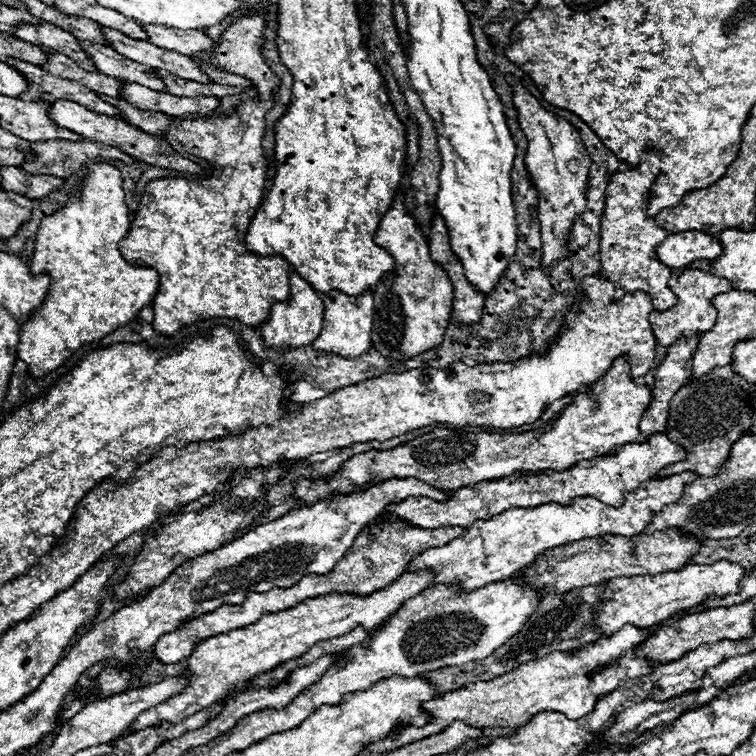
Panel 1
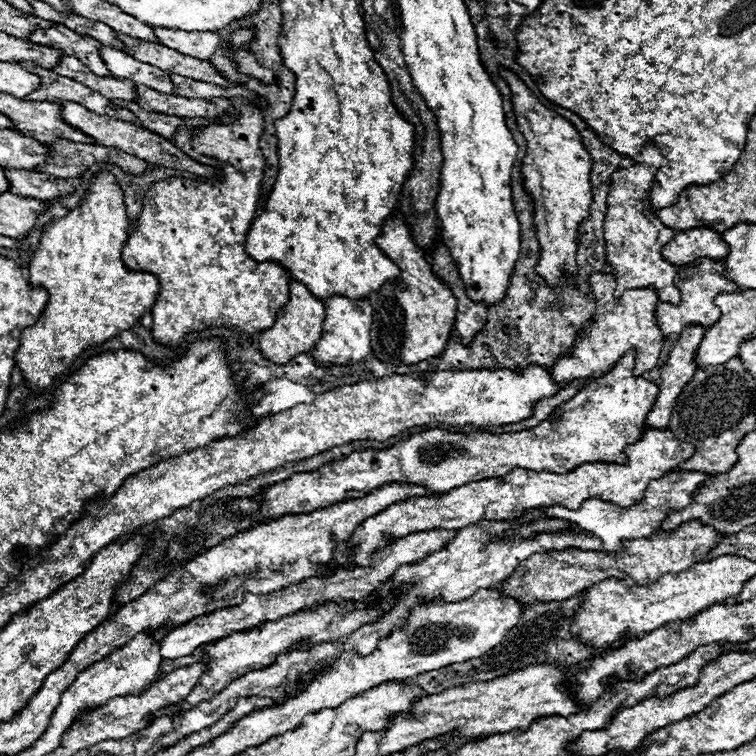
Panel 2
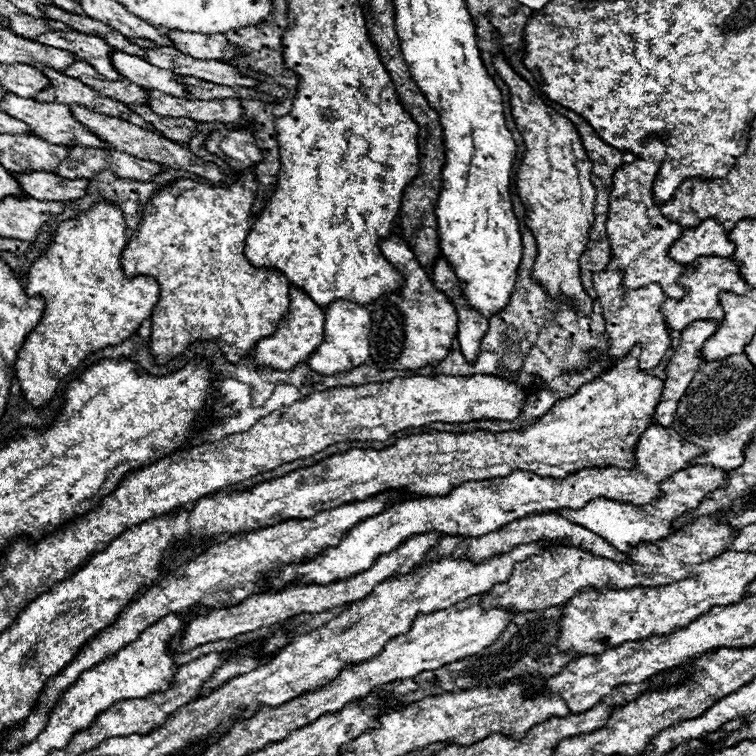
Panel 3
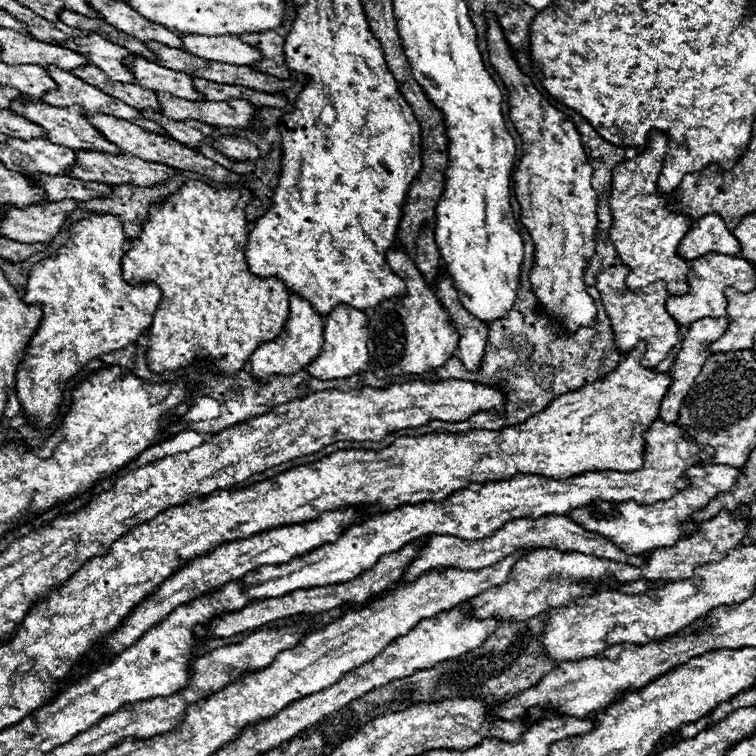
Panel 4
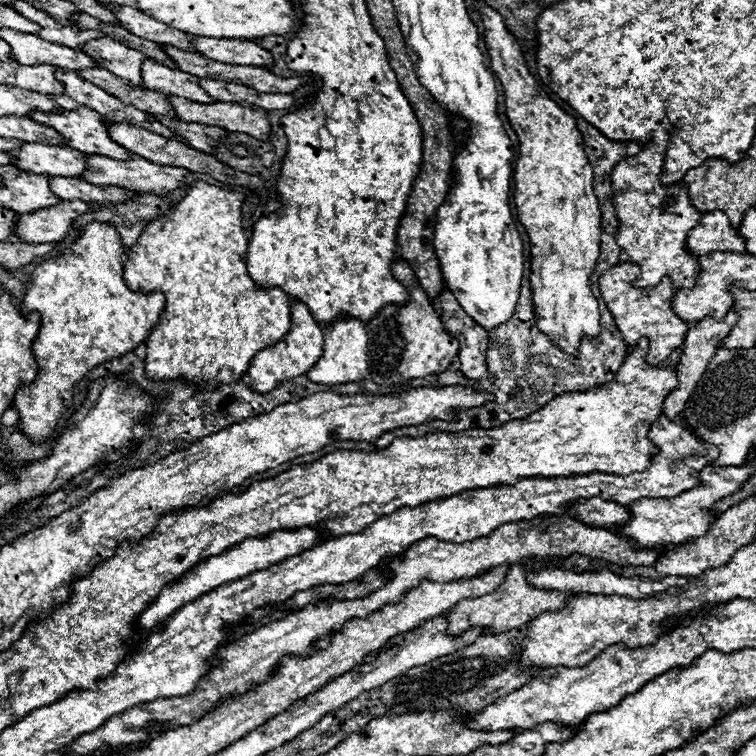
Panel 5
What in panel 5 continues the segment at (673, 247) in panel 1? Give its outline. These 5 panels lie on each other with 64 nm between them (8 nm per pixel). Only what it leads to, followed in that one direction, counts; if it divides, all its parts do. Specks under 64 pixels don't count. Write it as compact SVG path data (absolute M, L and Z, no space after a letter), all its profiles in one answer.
M724 212L702 214L700 222L690 230L686 246L692 256L704 256L710 252L746 252L744 240L740 240L738 232L732 230Z

